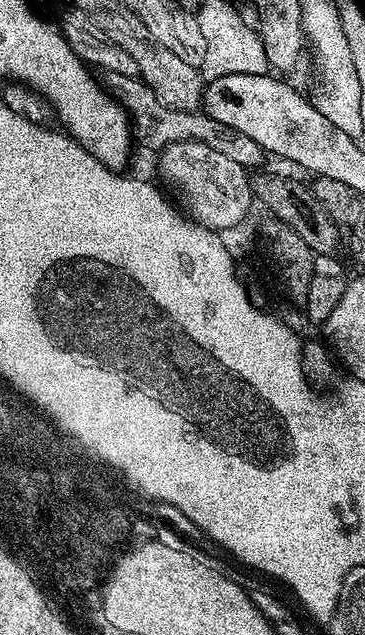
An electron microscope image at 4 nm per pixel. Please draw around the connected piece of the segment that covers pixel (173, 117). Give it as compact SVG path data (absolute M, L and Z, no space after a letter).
M125 78L120 82L122 84L119 100L129 117L133 139L140 147L142 144L152 154L161 153L173 143L195 141L246 168L259 166L264 160L267 160L265 150L258 146L253 139L235 132L231 127L223 126L222 123L215 121L204 112L179 111L169 108L165 104L157 103L153 92L145 84L142 84L140 79Z

